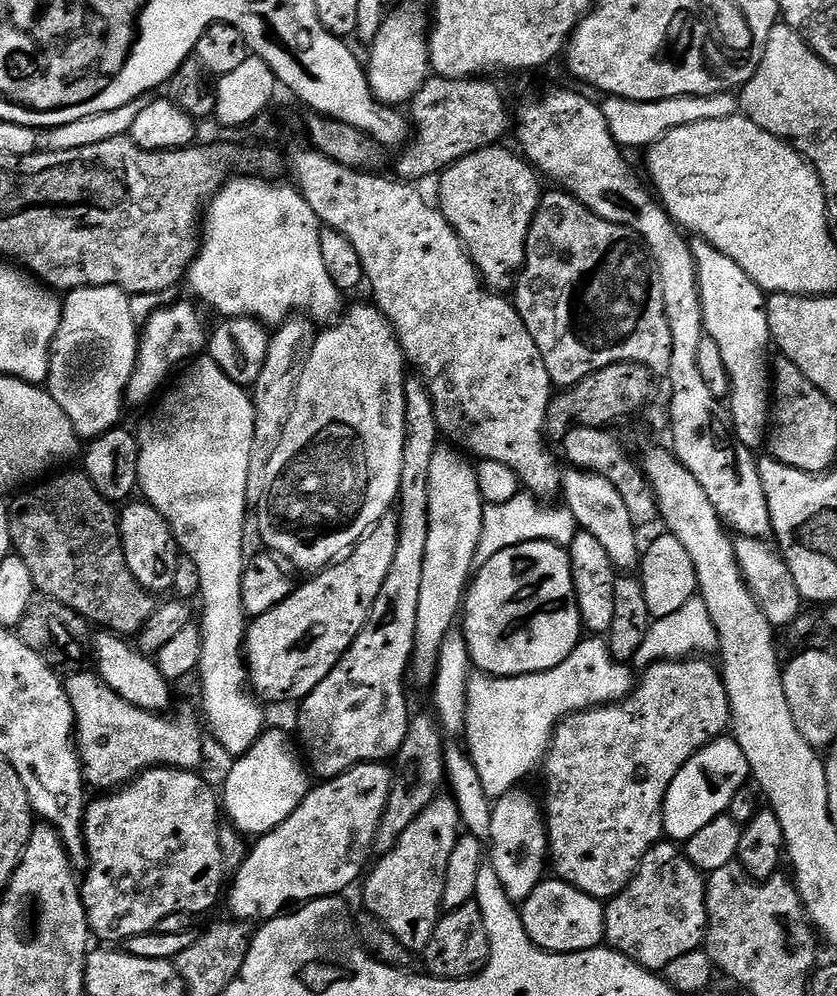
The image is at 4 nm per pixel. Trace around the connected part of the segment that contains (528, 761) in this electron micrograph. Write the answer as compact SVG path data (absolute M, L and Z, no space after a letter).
M584 638L572 653L550 670L525 676L469 675L462 736L464 740L468 739L467 754L474 762L474 770L478 770L478 778L482 778L482 787L486 789L488 797L504 796L524 782L520 780L526 779L535 768L537 771L538 765L547 756L548 748L552 745L552 735L556 733L556 725L565 716L624 699L634 687L634 676L632 680L631 671L633 672L633 669L627 663L613 658L608 649L607 639Z

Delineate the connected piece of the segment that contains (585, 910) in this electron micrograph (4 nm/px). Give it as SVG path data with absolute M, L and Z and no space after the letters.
M545 878L522 901L520 917L526 934L543 952L581 952L605 943L604 910L601 901L570 886L565 880Z

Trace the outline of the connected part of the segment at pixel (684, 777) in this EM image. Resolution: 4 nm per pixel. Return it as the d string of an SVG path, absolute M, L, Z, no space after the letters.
M731 738L710 741L688 759L682 770L678 770L674 782L670 782L664 799L664 836L672 842L686 842L694 838L702 826L727 813L734 794L738 794L738 790L745 787L749 780L742 746Z

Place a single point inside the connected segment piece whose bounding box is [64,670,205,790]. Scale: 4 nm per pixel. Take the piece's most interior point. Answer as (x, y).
(116, 740)

